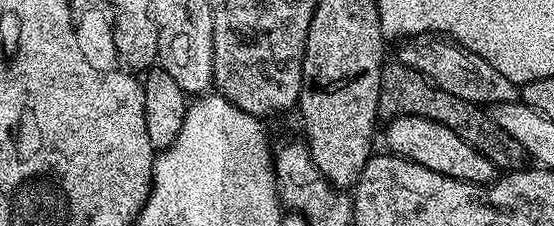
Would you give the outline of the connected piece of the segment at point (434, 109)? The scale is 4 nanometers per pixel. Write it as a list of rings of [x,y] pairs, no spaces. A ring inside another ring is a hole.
[[[398,62],[384,63],[381,74],[381,90],[379,91],[379,110],[384,117],[420,116],[433,122],[441,122],[441,126],[449,126],[457,138],[465,138],[473,150],[477,150],[489,162],[493,162],[499,170],[518,170],[528,167],[529,157],[521,142],[515,141],[510,134],[505,134],[497,122],[480,105],[470,104],[467,100],[457,98],[436,84],[423,77],[416,68],[406,68]]]

